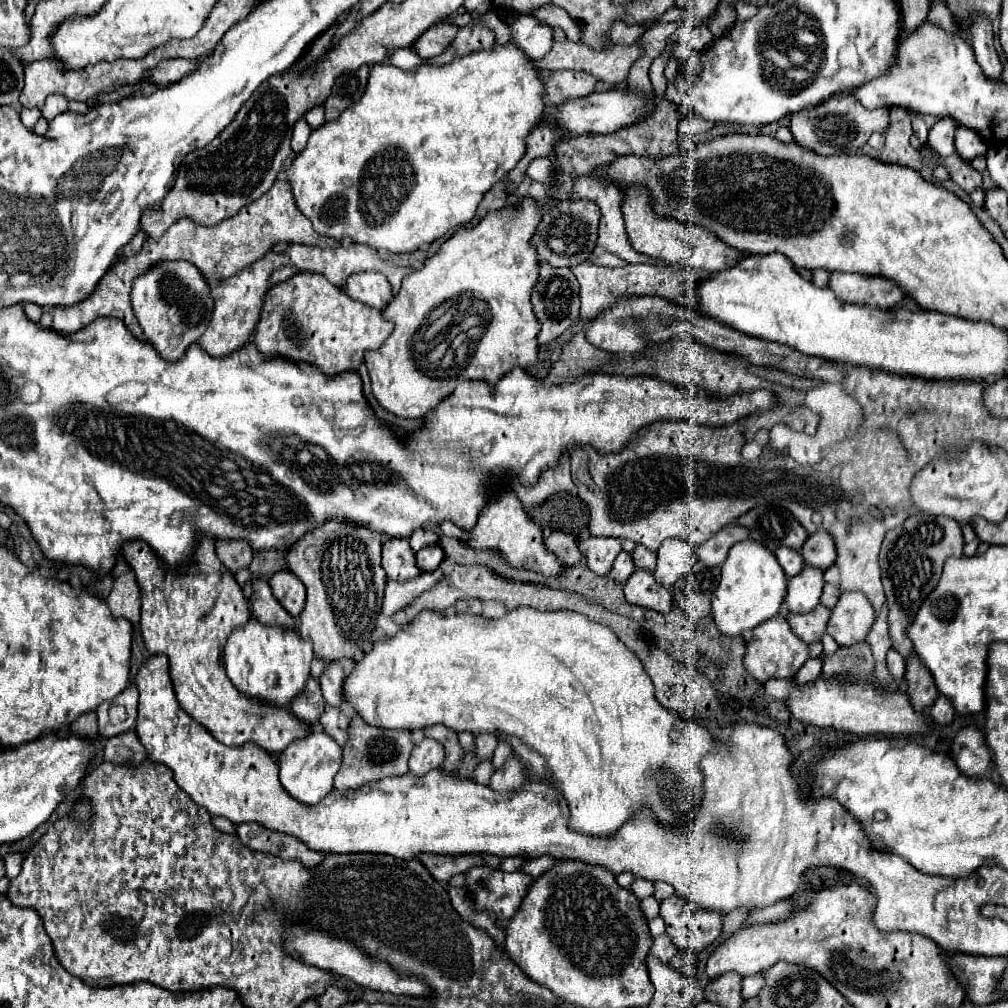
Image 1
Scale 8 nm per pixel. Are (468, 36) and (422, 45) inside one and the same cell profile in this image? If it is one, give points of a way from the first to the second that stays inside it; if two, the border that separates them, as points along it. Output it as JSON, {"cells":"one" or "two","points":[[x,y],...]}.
{"cells":"two","points":[[427,61],[444,53],[455,40],[460,28]]}

